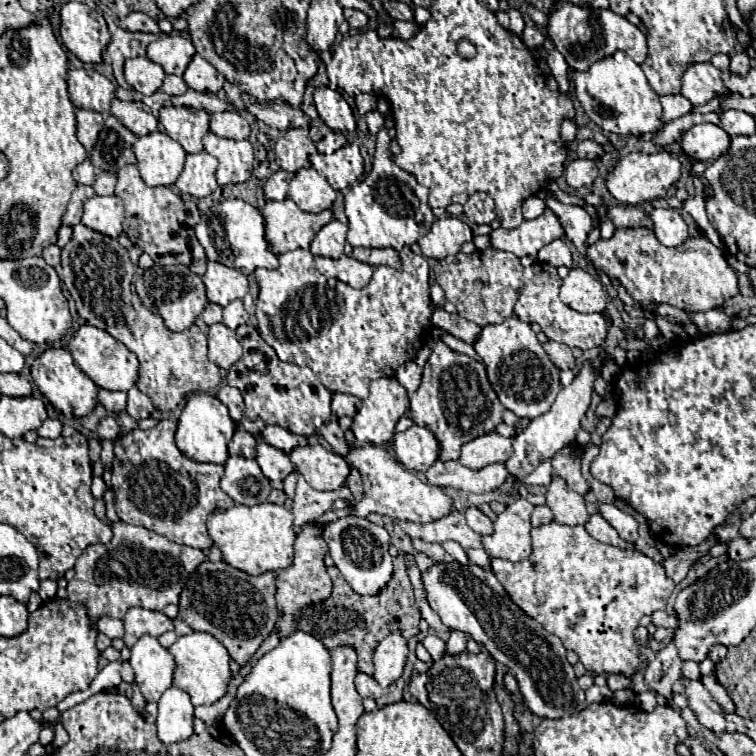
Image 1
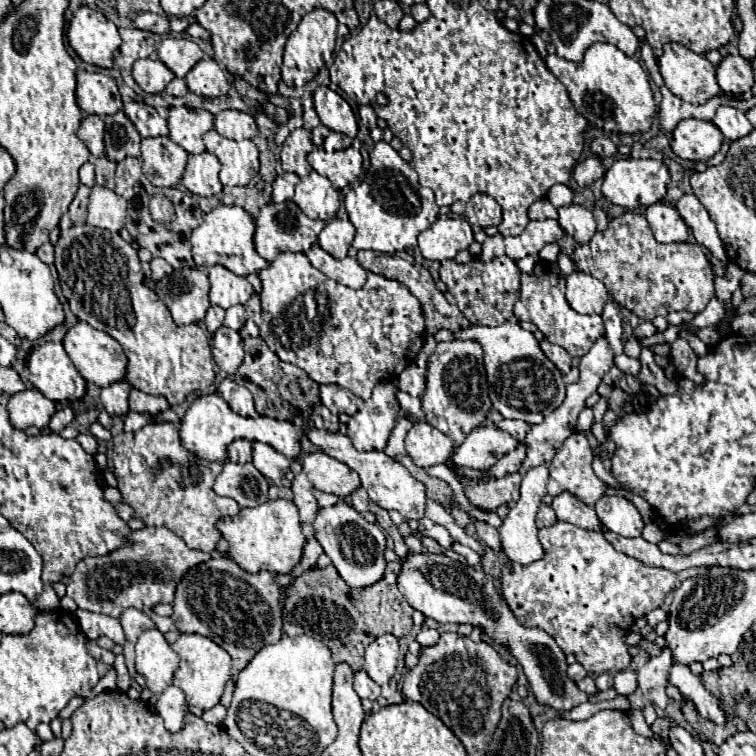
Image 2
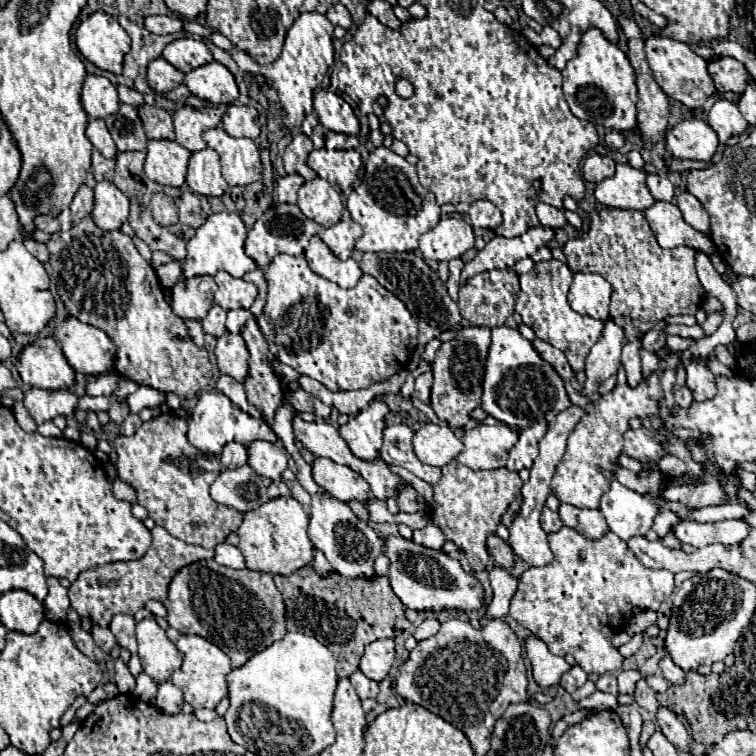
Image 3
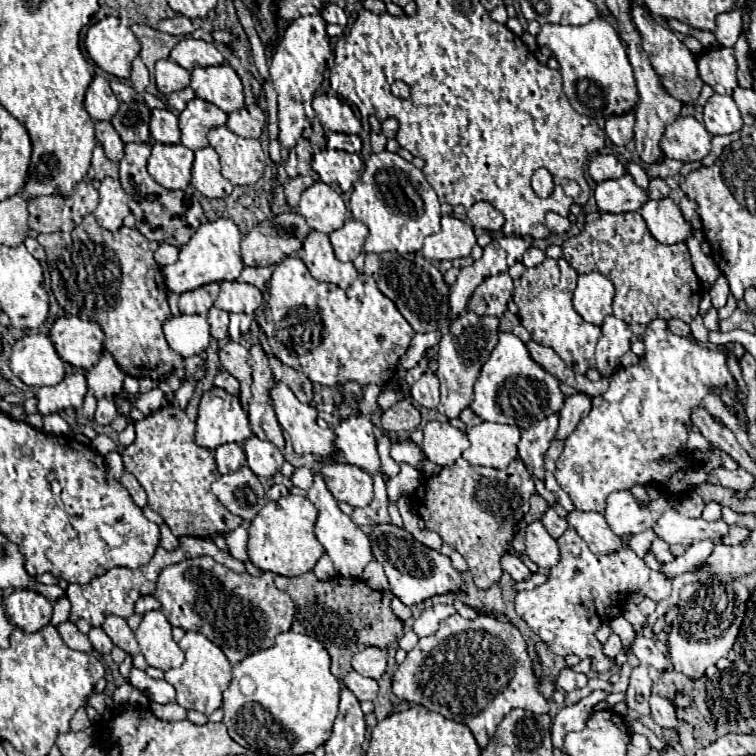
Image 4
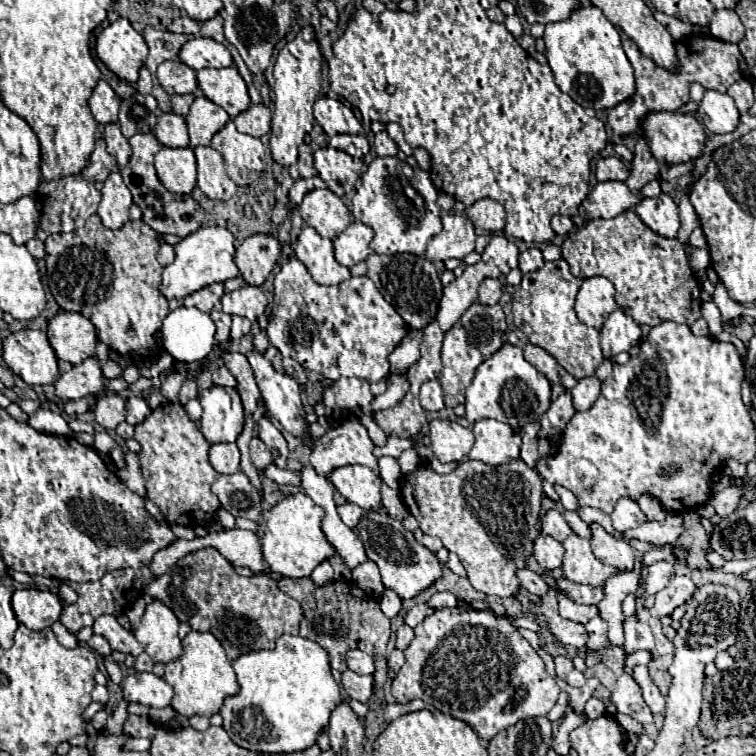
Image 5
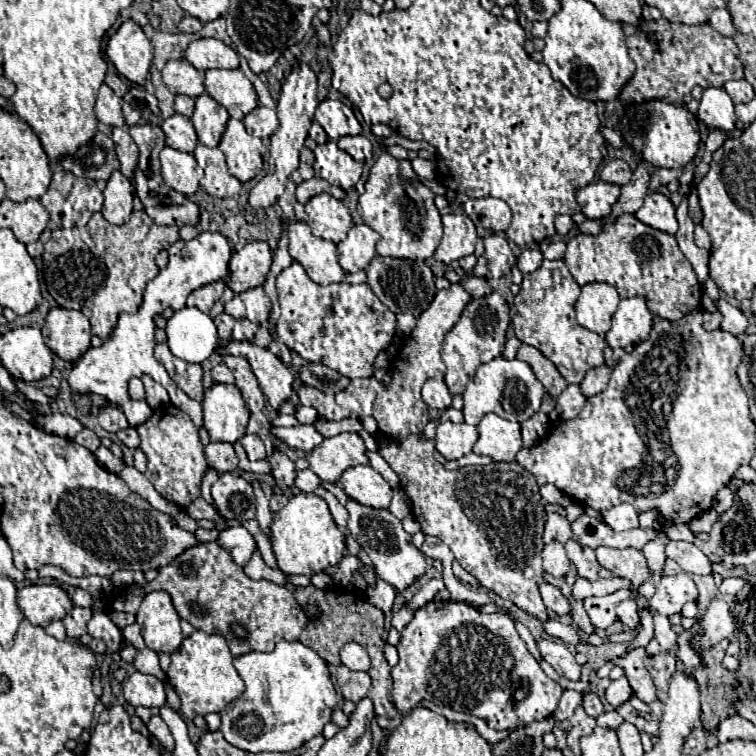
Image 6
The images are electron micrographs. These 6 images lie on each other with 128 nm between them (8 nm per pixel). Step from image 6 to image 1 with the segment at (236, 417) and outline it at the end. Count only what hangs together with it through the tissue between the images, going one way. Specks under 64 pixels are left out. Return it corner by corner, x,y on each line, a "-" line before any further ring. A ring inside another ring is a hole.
206,392
194,394
180,418
178,418
178,428
176,428
176,446
184,456
196,462
210,462
210,464
224,464
228,460
228,442
236,430
236,424
228,416
228,408
216,398
-
266,426
266,428
260,432
260,438
262,438
264,442
272,444
272,446
278,448
278,450
284,450
286,454
300,444
300,440
298,440
296,434
284,430
284,428
280,428
280,426

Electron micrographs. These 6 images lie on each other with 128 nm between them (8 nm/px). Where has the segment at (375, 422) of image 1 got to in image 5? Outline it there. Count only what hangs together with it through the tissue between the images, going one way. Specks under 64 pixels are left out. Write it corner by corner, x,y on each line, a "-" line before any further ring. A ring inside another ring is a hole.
348,416
312,446
310,464
322,476
328,476
334,468
346,464
364,464
378,476
378,460
372,450
374,444
366,432
366,426
360,418
-
381,479
381,500
382,506
386,508
386,512
394,518
394,520
402,520
404,516
408,516
408,510
402,502
399,489
388,487

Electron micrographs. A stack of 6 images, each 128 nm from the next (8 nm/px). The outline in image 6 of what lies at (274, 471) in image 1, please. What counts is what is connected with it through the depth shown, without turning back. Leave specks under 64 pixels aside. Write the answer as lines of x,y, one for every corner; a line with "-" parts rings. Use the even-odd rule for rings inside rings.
246,434
240,442
242,442
242,446
244,446
244,450
246,450
246,454
248,454
248,458
250,458
252,462
266,458
264,444
262,444
262,440
260,440
256,434

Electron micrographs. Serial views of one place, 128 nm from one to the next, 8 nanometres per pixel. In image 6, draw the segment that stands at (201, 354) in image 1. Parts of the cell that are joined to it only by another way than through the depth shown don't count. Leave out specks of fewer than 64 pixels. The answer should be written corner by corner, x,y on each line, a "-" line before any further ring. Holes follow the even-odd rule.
144,210
132,212
130,220
122,226
108,224
104,220
104,216
100,212
96,212
84,228
72,228
72,230
56,228
56,230
52,230
52,238
44,244
44,256
42,256
44,258
46,288
48,288
50,296
58,302
58,306
80,310
90,320
92,332
98,338
106,340
112,334
120,312
134,314
140,308
146,284
160,270
156,266
156,260
154,260
156,254
160,250
170,248
170,244
176,240
178,240
178,228
176,226
158,226
150,220
150,216

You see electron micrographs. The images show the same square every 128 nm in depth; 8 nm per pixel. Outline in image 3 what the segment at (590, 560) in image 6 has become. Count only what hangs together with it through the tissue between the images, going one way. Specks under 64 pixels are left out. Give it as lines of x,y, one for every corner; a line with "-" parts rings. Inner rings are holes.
562,526
560,532
548,534
548,544
552,548
554,560
542,568
528,568
518,576
518,590
510,600
510,616
528,628
534,636
542,638
552,654
566,656
572,654
576,664
586,674
614,674
622,668
622,654
612,646
612,636
622,632
630,618
644,610
658,610
660,604
670,598
674,590
674,574
668,570
644,568
636,556
628,550
626,542
616,534
606,532
600,540
590,540
576,530

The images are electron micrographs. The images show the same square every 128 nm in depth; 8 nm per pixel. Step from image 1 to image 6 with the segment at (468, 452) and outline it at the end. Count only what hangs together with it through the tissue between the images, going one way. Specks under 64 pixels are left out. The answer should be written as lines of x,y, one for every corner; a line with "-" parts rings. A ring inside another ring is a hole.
486,414
478,424
478,442
472,452
488,456
494,462
514,462
518,450
522,448
520,424
504,420
496,414

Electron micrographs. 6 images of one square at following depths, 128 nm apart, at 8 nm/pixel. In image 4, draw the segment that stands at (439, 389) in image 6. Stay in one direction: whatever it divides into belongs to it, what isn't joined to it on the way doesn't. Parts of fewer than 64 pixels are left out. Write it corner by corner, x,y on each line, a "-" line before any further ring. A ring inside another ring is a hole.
424,372
420,380
414,382
410,388
412,398
424,406
424,408
436,408
440,402
440,390
438,390
438,378
432,372

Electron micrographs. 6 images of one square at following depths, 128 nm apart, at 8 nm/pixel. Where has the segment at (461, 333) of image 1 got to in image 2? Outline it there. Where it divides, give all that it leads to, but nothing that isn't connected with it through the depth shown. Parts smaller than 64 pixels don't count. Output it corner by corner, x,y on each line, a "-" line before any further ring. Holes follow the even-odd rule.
358,250
358,262
370,270
370,272
376,272
376,274
382,274
386,278
392,278
392,280
398,280
402,284
406,284
406,288
420,300
422,304
422,312
426,316
426,332
428,334
436,334
438,330
446,328
446,330
462,330
462,328
468,328
472,326
464,316
462,312
458,310
458,306
454,304
448,304
448,300
444,298
444,294
434,286
434,280
430,276
430,272
418,264
408,252
402,252
402,254
380,254
380,252
372,252
372,250

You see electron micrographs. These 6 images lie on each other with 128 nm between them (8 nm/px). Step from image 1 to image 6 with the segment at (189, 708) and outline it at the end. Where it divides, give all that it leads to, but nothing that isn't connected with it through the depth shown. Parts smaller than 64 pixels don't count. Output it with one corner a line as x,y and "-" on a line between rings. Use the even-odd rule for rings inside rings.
138,671
124,680
123,696
134,707
160,708
160,706
166,704
164,682
158,680
156,676
142,674
142,672

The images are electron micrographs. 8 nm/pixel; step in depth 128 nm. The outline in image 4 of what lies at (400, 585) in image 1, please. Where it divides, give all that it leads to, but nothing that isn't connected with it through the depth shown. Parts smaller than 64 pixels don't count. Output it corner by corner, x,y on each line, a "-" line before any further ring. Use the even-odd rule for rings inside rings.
314,572
296,578
276,576
276,588
284,590
296,602
296,616
292,630
316,638
332,656
332,674
342,680
352,670
352,656
368,646
386,648
396,640
396,626
400,618
392,612
390,590
372,590
358,578
336,576
332,580
318,580

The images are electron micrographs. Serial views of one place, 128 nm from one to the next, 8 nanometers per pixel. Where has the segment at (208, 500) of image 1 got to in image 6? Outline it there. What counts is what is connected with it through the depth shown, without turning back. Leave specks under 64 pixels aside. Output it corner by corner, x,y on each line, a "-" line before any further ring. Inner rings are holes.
168,404
138,426
140,434
140,448
144,450
148,458
148,470
146,478
154,484
154,488
170,502
174,502
178,508
186,508
192,500
200,498
200,484
204,474
210,470
206,458
204,458
204,444
198,438
198,430
192,422
192,418
178,410
176,406

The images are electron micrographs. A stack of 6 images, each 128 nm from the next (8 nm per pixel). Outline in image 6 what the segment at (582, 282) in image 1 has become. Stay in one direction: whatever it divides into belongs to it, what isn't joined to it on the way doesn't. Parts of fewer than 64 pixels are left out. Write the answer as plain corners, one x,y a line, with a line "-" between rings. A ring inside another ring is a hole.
604,282
584,284
576,300
576,320
580,326
604,336
610,330
612,314
620,298
614,286

